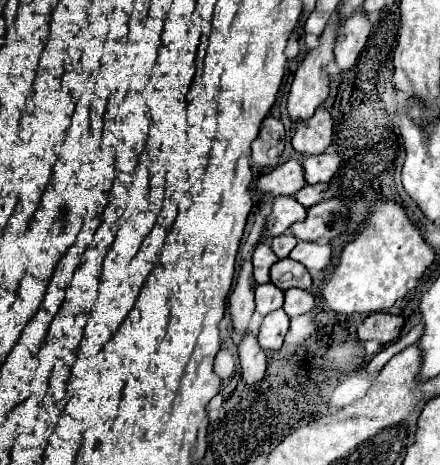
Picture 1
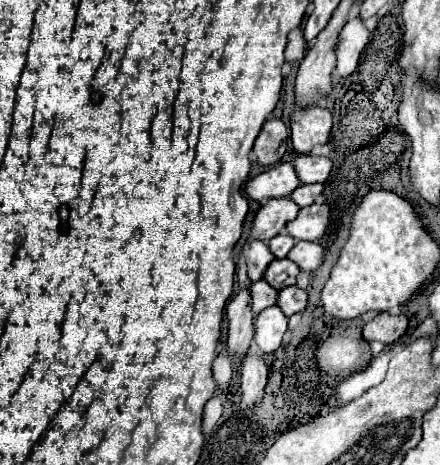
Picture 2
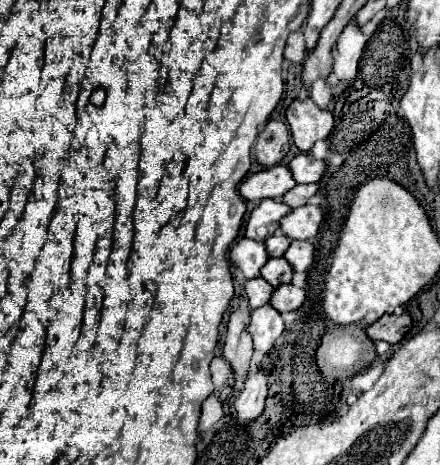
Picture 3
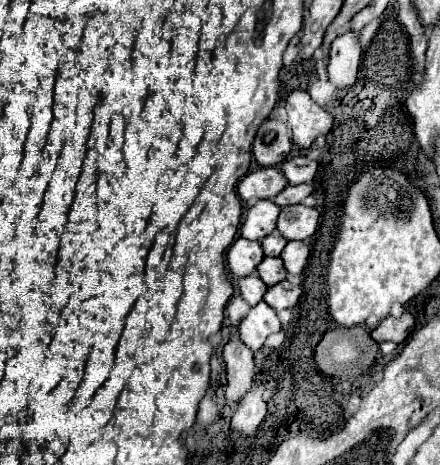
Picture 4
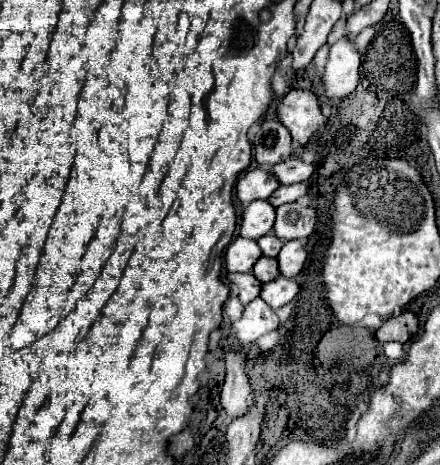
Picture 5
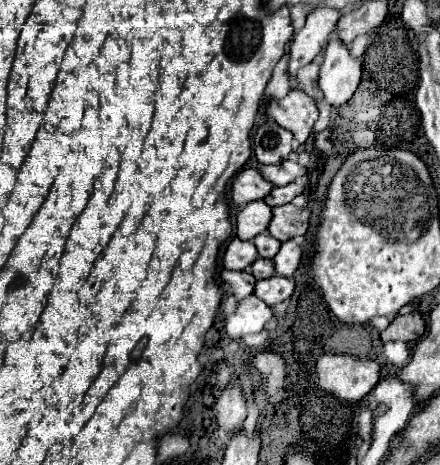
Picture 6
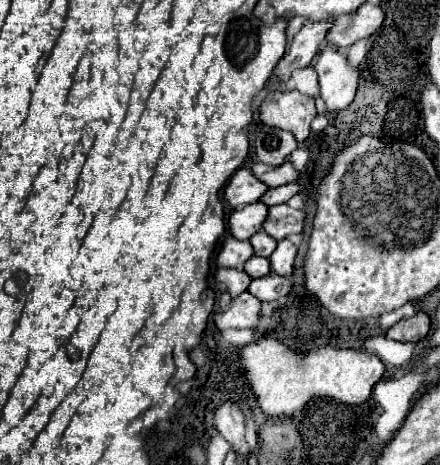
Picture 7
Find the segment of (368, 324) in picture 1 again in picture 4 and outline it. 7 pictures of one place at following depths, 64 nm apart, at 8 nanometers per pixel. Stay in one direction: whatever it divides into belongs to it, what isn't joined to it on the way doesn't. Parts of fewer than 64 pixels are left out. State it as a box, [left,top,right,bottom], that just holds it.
[370,312,414,344]

